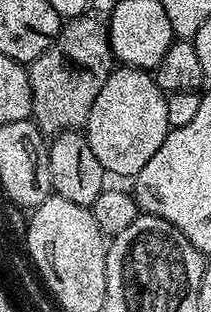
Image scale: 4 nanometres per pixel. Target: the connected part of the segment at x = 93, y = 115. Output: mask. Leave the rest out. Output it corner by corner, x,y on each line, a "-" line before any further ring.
132,66
111,69
104,88
100,88
100,96
96,96
92,104
92,112
88,112
84,127
92,153
107,175
119,174
127,180
137,176
140,168
156,156
156,148
164,144
170,131
166,95
154,83
153,73

